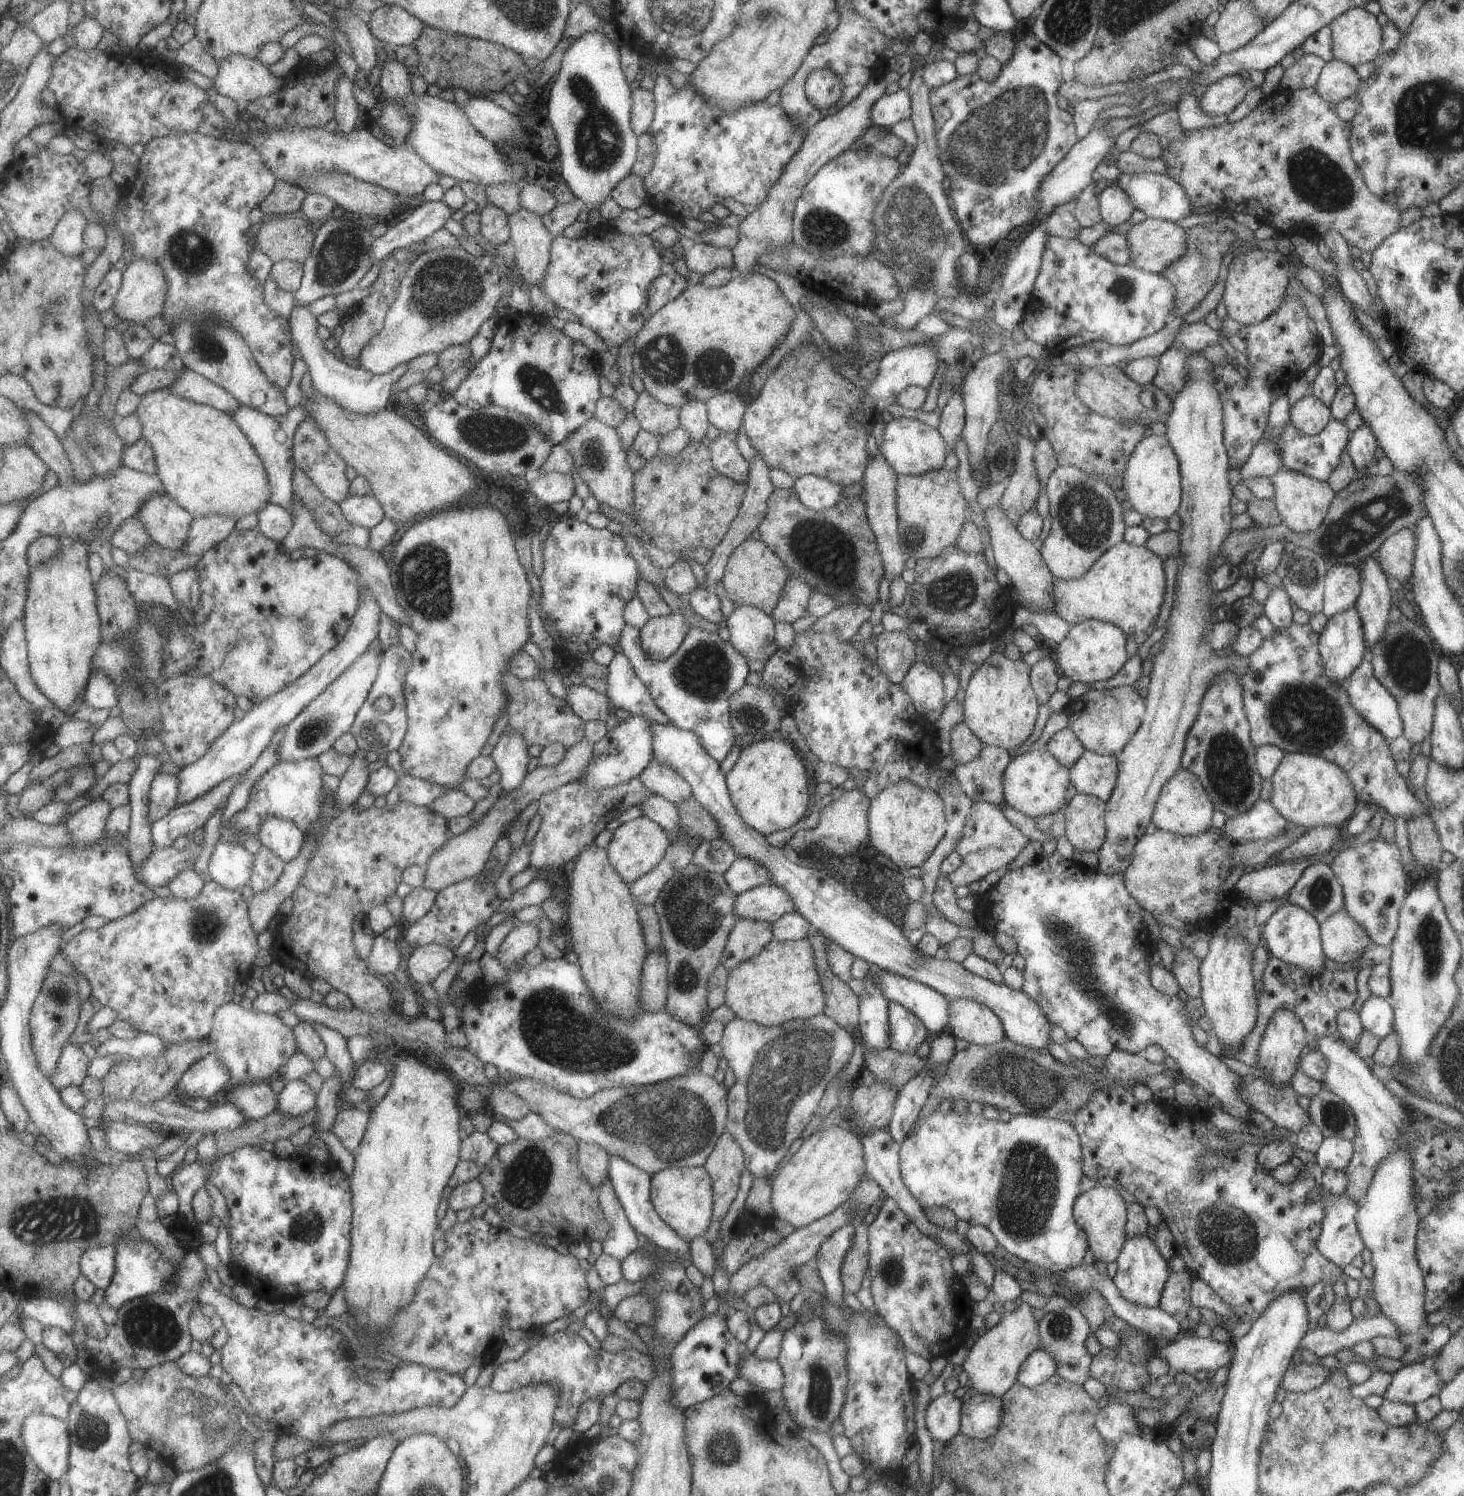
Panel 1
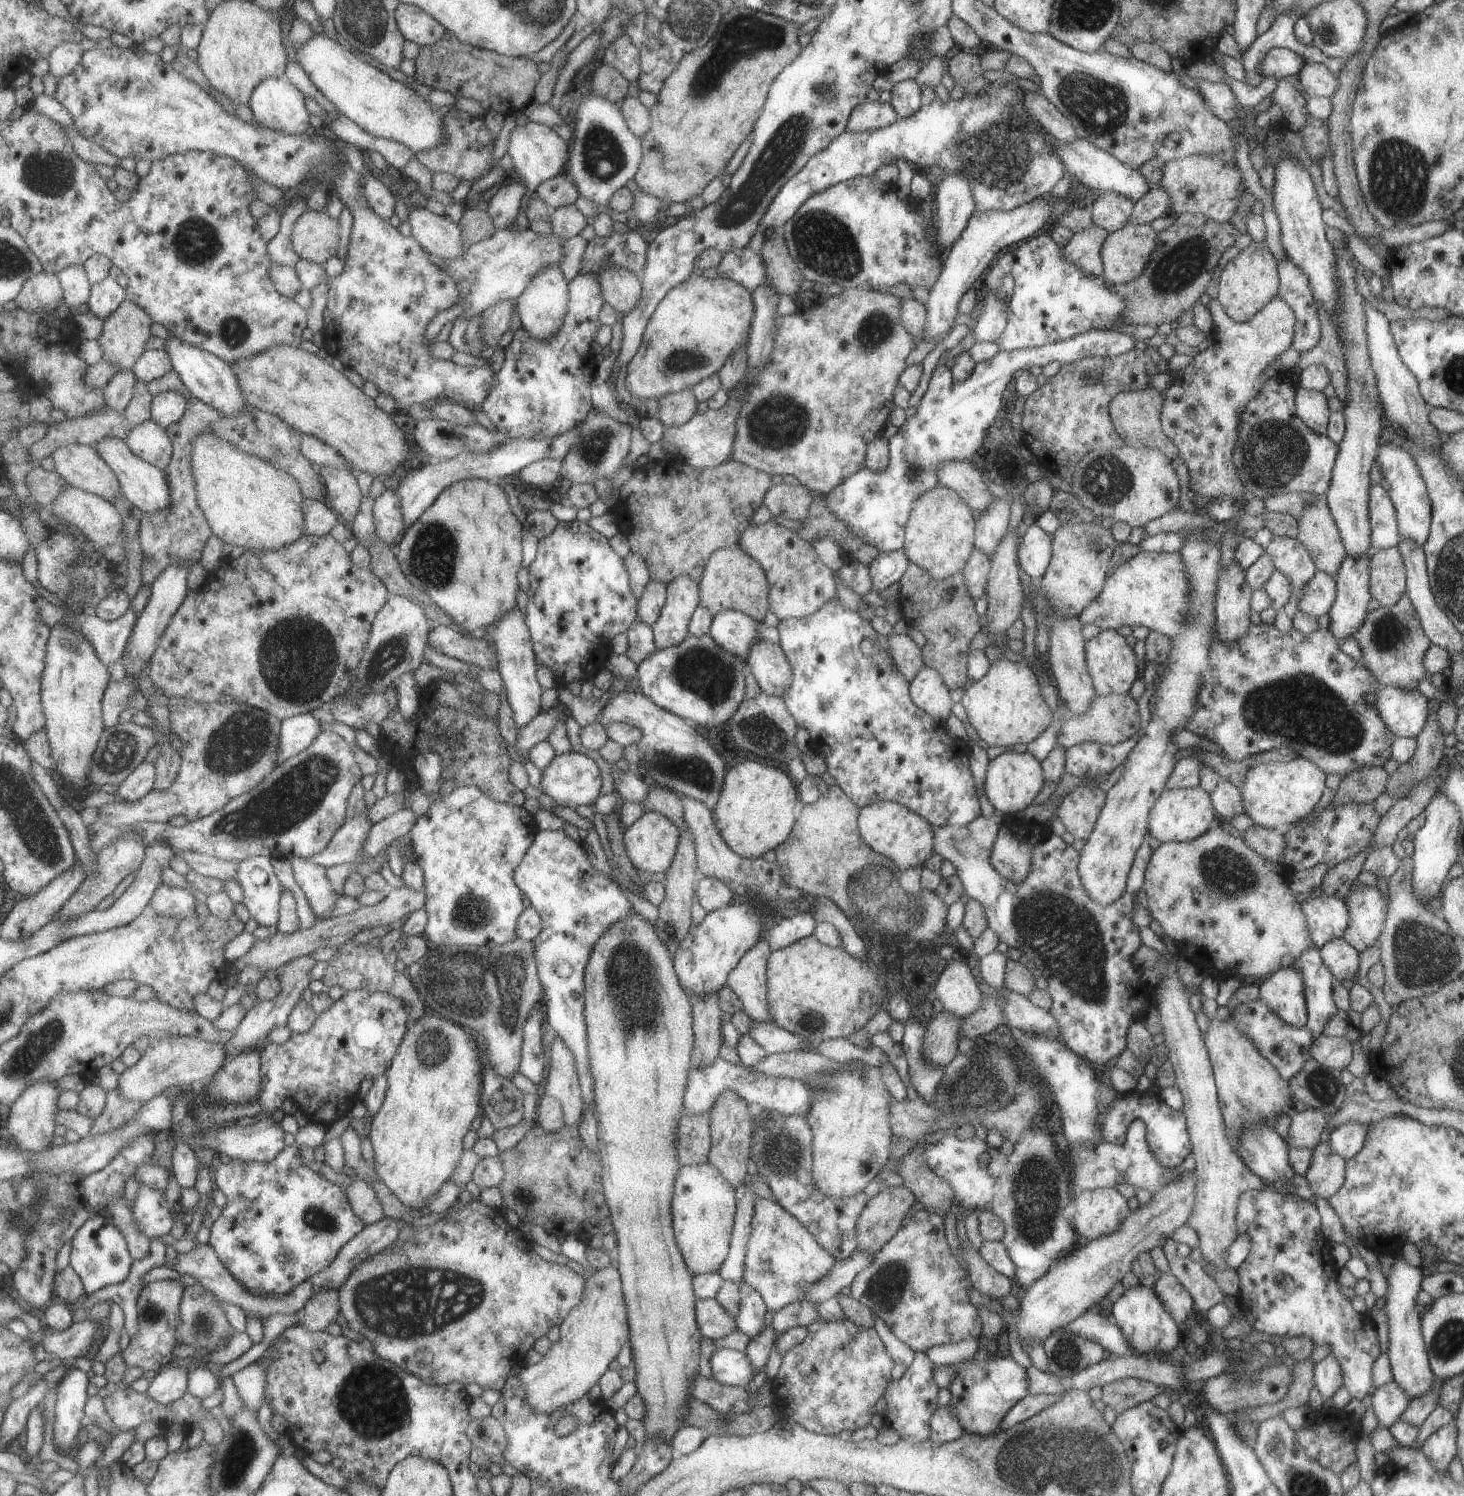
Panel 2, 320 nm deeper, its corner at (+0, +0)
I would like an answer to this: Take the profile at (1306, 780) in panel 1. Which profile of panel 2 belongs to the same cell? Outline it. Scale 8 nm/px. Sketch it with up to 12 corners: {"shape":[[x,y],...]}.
{"shape":[[1307,759],[1257,763],[1243,813],[1277,829],[1309,815],[1325,773]]}

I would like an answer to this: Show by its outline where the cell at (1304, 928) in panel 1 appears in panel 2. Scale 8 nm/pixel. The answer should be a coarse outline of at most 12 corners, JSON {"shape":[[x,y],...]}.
{"shape":[[1315,946],[1291,967],[1301,973],[1312,1038],[1338,1011],[1333,975]]}

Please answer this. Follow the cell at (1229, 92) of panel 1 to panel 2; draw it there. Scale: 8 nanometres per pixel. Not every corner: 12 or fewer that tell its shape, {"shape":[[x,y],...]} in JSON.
{"shape":[[1285,47],[1267,51],[1263,77],[1295,80],[1304,60]]}

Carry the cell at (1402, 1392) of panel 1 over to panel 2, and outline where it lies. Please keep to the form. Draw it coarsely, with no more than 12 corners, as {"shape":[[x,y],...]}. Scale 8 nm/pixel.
{"shape":[[1393,1380],[1367,1398],[1378,1424],[1387,1428],[1408,1400]]}

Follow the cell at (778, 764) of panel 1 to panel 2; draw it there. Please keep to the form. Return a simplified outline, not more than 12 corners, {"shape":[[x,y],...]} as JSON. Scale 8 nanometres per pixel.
{"shape":[[783,766],[724,774],[712,817],[741,858],[774,850],[795,822]]}

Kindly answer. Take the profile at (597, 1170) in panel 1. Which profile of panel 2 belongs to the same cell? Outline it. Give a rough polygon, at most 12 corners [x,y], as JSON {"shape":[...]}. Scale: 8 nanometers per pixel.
{"shape":[[557,1036],[539,1092],[577,1127],[584,1104],[573,1055]]}

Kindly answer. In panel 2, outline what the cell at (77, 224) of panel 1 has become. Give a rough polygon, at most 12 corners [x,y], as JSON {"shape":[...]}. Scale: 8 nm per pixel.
{"shape":[[84,265],[57,274],[71,312],[88,304],[93,284]]}

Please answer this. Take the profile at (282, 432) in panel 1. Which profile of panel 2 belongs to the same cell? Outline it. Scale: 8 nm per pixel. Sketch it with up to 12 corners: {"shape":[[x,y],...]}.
{"shape":[[173,334],[174,370],[193,396],[235,416],[249,405],[231,363]]}

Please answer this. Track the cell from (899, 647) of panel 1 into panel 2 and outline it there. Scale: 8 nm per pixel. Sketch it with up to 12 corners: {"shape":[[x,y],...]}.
{"shape":[[906,634],[887,637],[894,665],[910,683],[924,666]]}

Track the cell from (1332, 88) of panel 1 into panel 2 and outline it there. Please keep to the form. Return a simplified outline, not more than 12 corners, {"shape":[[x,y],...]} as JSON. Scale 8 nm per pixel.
{"shape":[[1304,63],[1295,82],[1305,97],[1329,99],[1336,77]]}

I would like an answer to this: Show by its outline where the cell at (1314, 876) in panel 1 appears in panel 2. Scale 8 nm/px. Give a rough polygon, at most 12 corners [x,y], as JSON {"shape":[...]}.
{"shape":[[1300,897],[1315,947],[1341,939],[1349,922],[1342,899]]}

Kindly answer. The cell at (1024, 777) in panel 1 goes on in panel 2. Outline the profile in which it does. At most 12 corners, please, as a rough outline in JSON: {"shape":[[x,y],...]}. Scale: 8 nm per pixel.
{"shape":[[1027,751],[988,760],[984,793],[1016,816],[1041,790],[1041,763]]}

